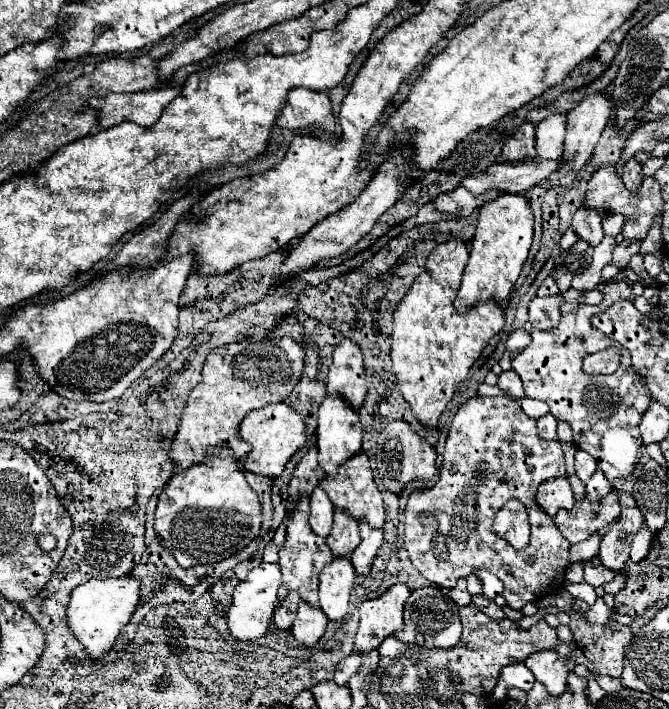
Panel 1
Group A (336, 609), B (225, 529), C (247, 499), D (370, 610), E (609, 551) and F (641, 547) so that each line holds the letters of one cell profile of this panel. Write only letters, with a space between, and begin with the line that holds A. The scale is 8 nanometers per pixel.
A
B C
D
E
F

